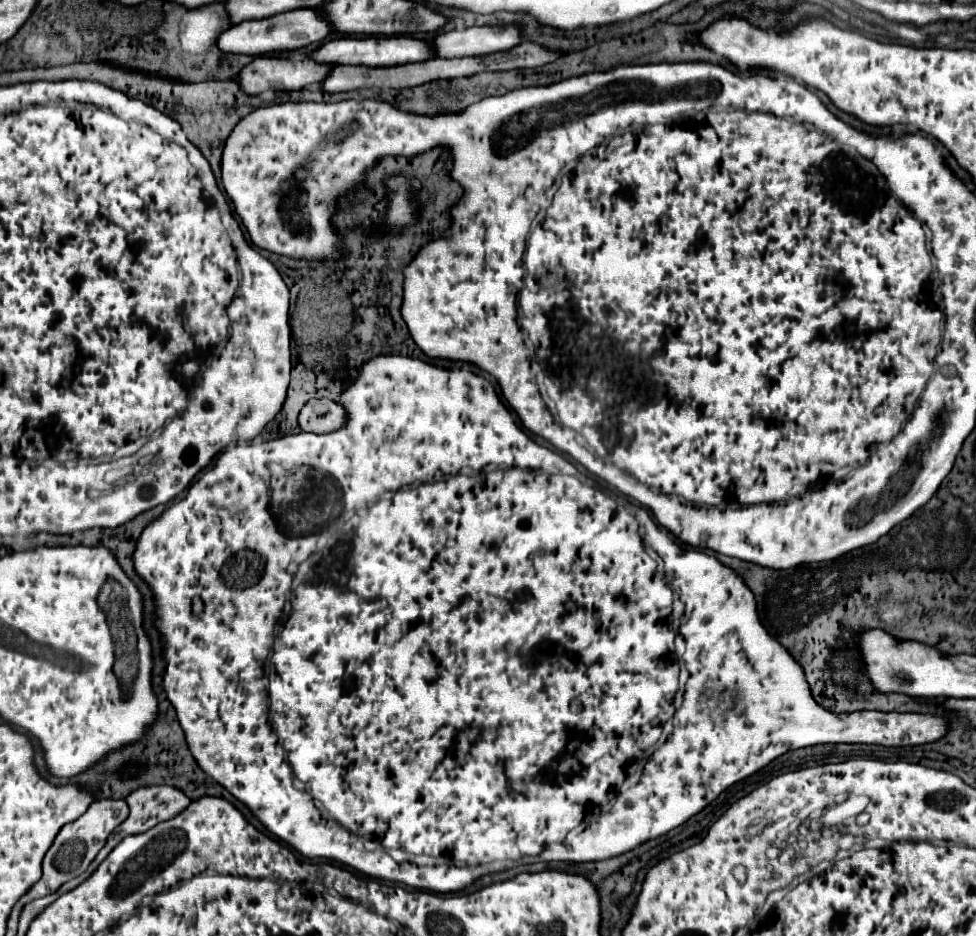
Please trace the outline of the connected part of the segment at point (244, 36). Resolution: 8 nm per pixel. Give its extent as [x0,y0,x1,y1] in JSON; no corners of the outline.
[216,8,332,56]

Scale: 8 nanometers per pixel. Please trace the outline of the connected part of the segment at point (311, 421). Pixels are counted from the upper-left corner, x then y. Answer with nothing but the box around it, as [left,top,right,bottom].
[298,400,346,434]

